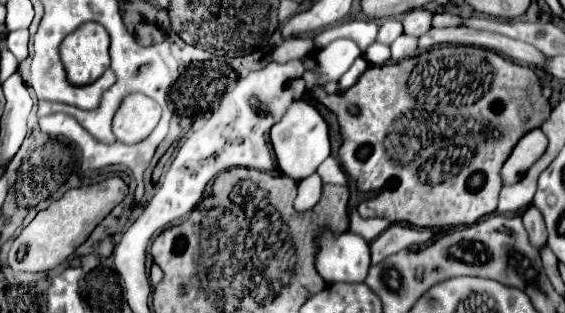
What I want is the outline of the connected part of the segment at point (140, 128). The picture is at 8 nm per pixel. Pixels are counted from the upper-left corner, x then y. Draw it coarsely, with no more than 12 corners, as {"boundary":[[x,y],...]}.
{"boundary":[[144,94],[118,108],[112,132],[122,144],[142,142],[162,108]]}

